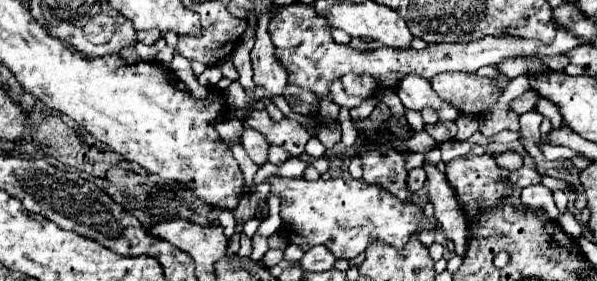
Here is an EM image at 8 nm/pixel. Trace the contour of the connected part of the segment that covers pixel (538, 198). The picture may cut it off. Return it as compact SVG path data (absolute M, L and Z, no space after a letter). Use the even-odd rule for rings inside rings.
M535 184L535 186L523 188L521 200L525 202L525 206L533 206L535 210L545 210L551 220L555 220L559 216L559 210L557 210L557 206L553 202L553 194L543 184Z

